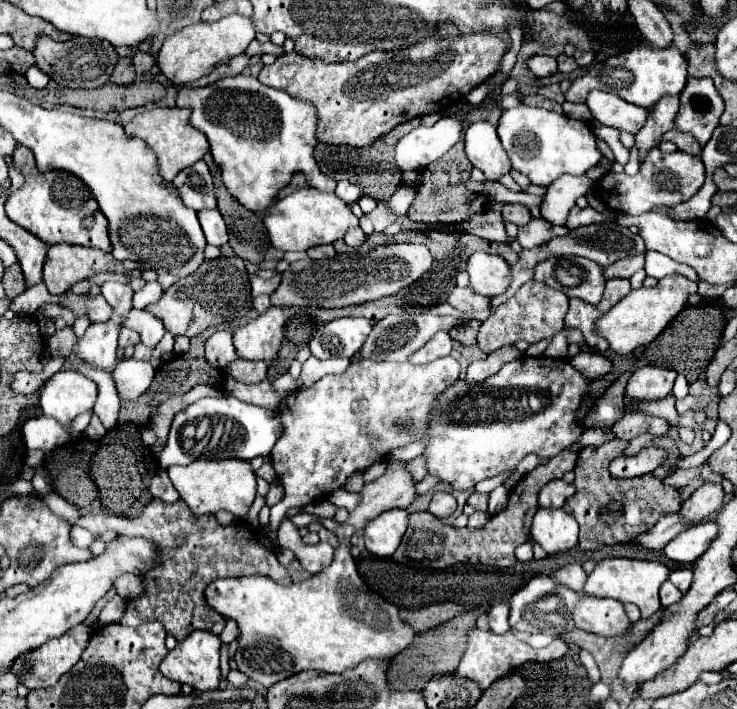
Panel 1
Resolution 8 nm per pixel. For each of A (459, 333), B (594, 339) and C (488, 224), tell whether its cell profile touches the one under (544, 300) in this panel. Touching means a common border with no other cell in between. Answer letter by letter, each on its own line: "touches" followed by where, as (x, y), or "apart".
A: touches (477, 332)
B: touches (567, 312)
C: apart

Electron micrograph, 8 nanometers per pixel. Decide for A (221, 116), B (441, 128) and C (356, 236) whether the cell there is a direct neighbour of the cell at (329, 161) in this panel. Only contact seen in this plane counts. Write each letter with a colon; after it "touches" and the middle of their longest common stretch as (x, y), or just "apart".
A: touches (319, 166)
B: touches (396, 145)
C: apart

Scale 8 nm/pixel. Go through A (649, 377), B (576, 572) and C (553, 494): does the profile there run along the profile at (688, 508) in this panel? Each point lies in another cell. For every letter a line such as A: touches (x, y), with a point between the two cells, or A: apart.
A: apart
B: apart
C: apart

